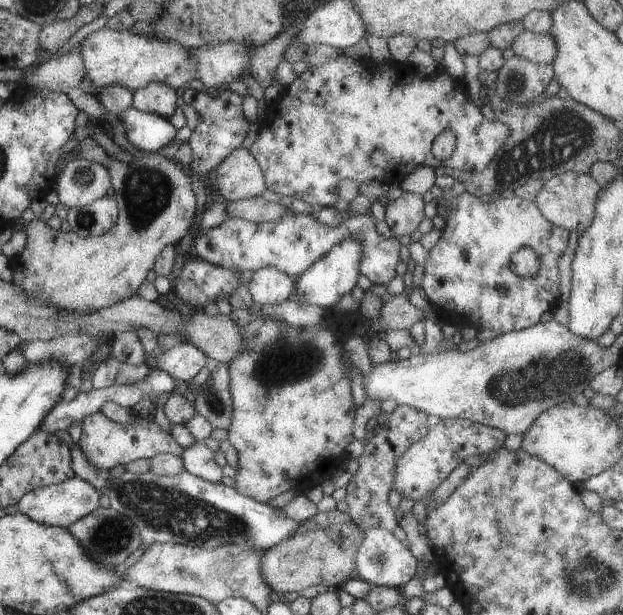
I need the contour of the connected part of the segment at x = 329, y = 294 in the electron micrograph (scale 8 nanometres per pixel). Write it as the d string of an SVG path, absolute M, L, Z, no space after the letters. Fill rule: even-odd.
M346 239L338 245L334 245L328 253L324 253L318 261L301 273L295 285L294 294L300 301L316 307L332 307L340 301L345 293L351 293L358 281L360 271L360 259L362 259L362 243L358 239Z

